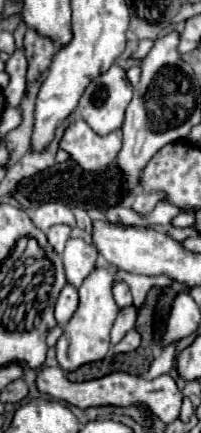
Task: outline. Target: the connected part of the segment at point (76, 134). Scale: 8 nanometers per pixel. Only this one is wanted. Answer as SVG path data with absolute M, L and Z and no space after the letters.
M77 120L63 136L61 148L71 154L71 158L91 174L103 172L121 150L121 130L107 136L97 136L85 120Z

